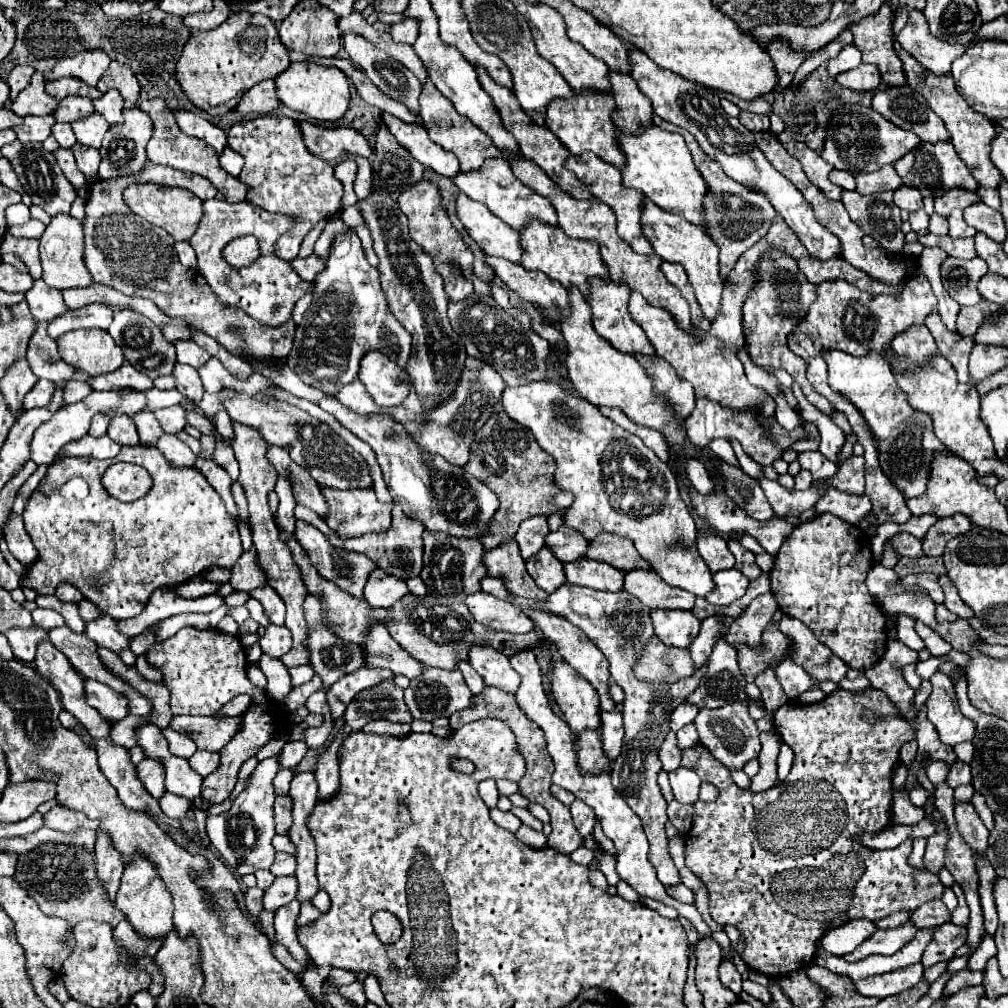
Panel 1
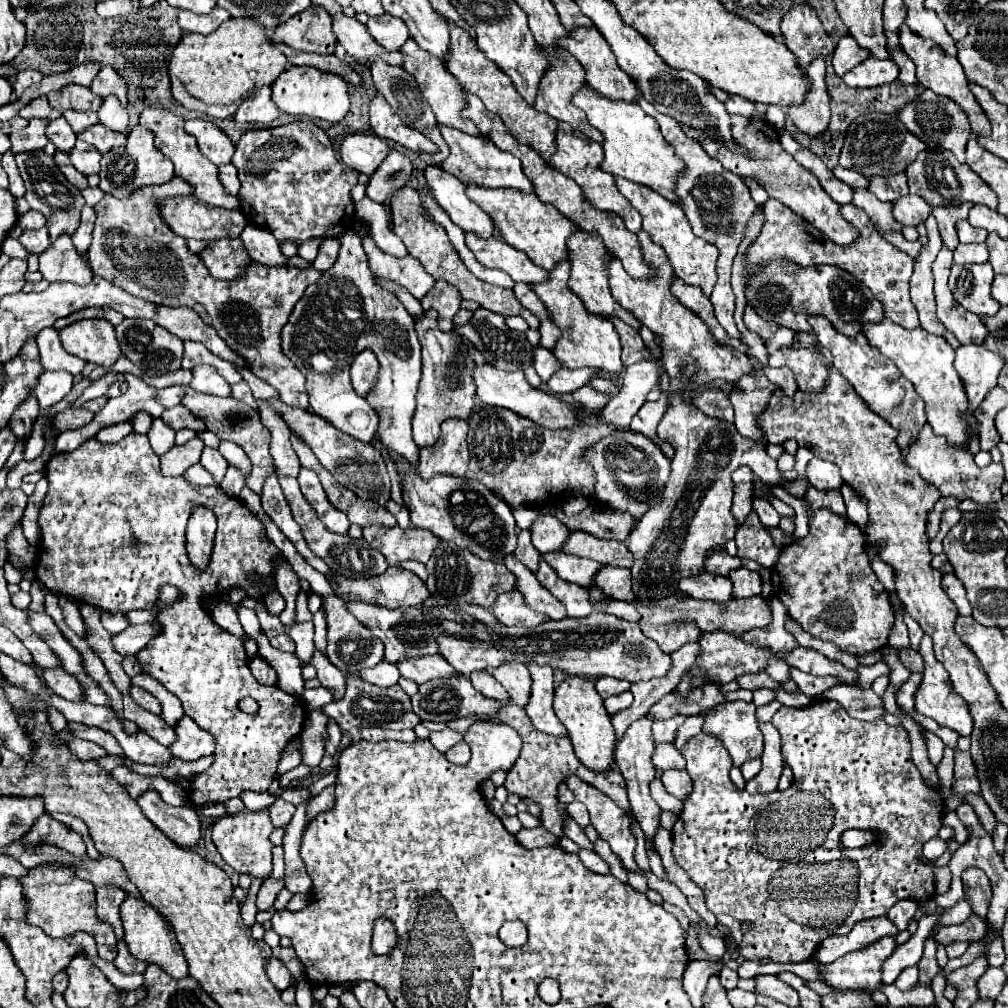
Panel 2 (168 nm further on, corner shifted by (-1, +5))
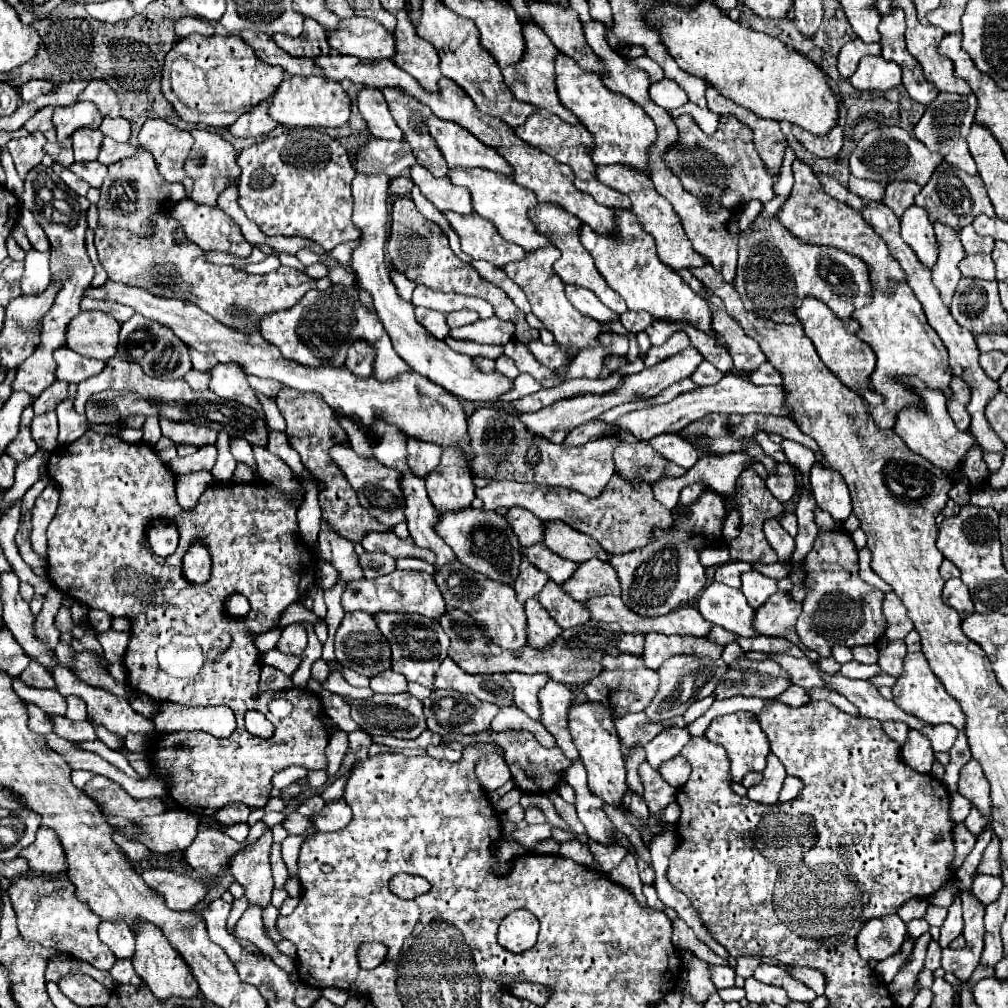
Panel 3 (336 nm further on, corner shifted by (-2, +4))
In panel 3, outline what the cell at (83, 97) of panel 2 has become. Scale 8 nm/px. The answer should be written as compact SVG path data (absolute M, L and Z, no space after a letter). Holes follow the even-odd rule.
M85 101L67 105L67 107L55 107L55 113L53 113L53 125L57 129L59 143L73 137L73 133L79 129L85 129L85 127L97 129L99 123L101 123L99 111L95 111L95 105Z

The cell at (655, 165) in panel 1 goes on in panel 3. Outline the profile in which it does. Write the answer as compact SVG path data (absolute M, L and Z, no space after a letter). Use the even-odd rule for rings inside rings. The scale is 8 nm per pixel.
M563 53L555 57L555 85L561 105L569 109L595 139L591 151L591 159L595 165L623 163L649 175L647 147L655 141L655 125L639 105L635 105L625 95L613 93L607 87L603 87L603 81L597 73L579 67L579 63L573 57Z

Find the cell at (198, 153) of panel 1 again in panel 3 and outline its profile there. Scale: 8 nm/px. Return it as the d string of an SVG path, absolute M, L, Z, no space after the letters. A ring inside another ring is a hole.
M147 119L139 131L139 147L155 157L157 169L165 181L179 181L191 191L191 179L183 175L183 159L187 159L193 147L189 131L181 131L163 119Z

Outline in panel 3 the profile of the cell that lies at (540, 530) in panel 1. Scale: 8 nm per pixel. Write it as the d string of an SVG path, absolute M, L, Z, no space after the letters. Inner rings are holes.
M523 559L519 579L513 583L513 589L517 591L517 599L521 603L525 603L527 599L537 597L547 581L549 579L537 567L531 567L531 563L527 563L527 559Z

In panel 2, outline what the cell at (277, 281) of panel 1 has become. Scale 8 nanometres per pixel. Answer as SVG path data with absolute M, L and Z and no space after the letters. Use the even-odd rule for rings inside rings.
M220 238L210 242L200 254L208 272L220 280L236 280L244 276L250 256L240 238Z

